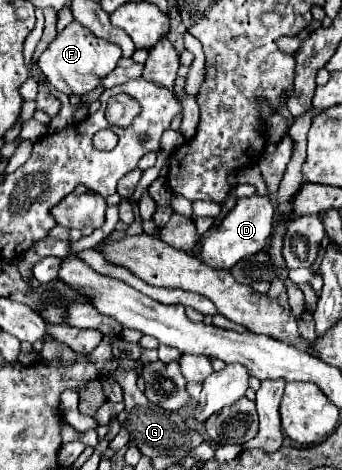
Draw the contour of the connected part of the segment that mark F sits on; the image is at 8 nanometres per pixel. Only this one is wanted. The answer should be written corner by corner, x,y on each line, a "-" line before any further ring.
72,20
64,32
60,32
56,36
56,40
42,52
38,64
40,64
40,70
44,74
44,78
62,94
70,96
70,94
76,94
76,96
84,96
88,94
90,90
94,90
102,78
106,78
118,64
122,56
122,50
104,40
104,38
98,38
94,36
88,28
84,28
80,22

